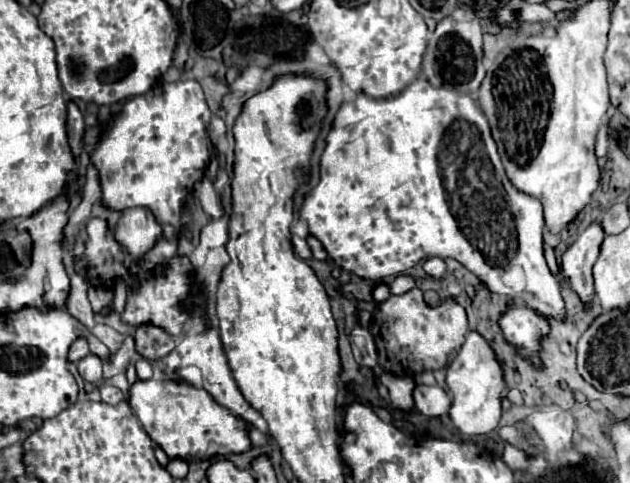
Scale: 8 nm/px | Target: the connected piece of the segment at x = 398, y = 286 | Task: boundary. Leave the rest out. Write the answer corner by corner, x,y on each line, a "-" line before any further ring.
398,275
398,277
394,279
394,283
390,285
390,293
402,295
402,293
408,293
412,287
414,287
414,279
412,279
412,277
408,277
408,275

